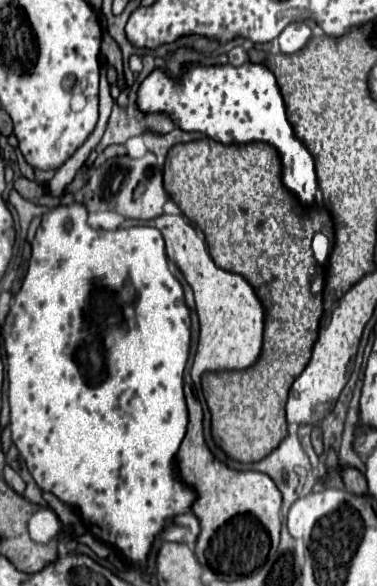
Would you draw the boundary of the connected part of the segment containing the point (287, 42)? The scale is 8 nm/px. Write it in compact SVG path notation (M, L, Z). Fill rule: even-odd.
M290 23L278 37L282 53L300 51L308 43L310 35L312 35L312 31L310 31L310 27L306 23Z

